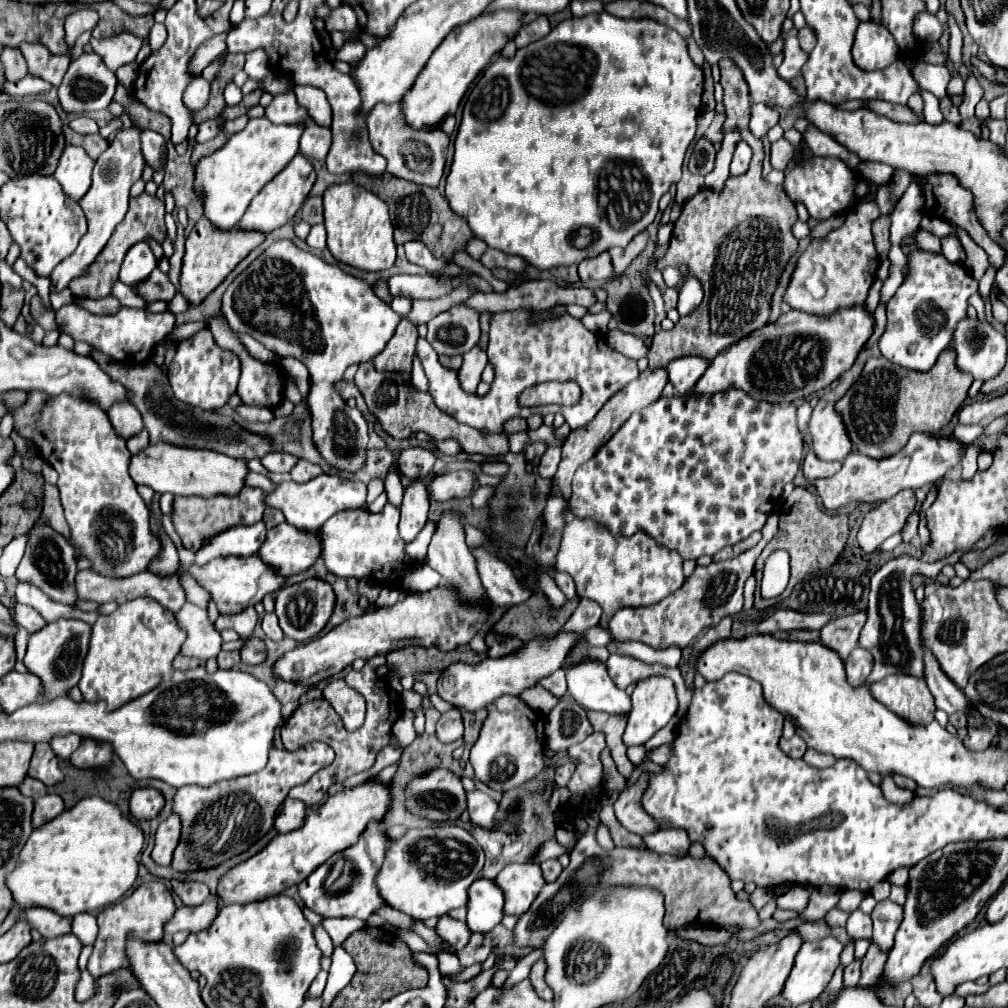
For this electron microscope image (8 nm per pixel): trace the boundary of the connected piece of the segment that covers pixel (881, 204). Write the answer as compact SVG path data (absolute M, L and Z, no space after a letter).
M886 183L886 185L880 185L874 201L876 201L876 205L878 205L878 209L880 209L882 215L886 215L888 207L890 207L890 205L888 205L888 197L892 197L892 195L890 195L890 185L888 185L888 183Z

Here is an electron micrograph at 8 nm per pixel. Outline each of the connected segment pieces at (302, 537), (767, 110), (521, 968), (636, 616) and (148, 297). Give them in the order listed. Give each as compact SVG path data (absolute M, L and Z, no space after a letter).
M288 523L268 529L266 541L260 547L260 557L276 569L276 573L300 573L306 571L320 555L320 541L314 533L304 533Z
M752 105L752 119L750 119L750 131L754 137L764 137L768 129L772 129L778 123L778 111L768 105Z
M534 949L526 957L519 959L515 968L509 972L508 979L502 988L507 989L512 985L528 978L532 965L535 963L535 961L542 957L543 951L541 949Z
M770 514L764 529L762 529L762 539L752 549L740 553L734 559L710 563L708 567L698 565L694 569L694 573L684 581L684 585L676 593L668 595L666 599L662 599L656 605L620 609L610 619L610 631L612 631L614 639L618 639L618 641L642 641L654 649L668 649L670 645L686 647L706 627L714 627L720 623L720 619L738 613L742 609L742 603L744 603L744 597L742 597L744 583L754 573L754 563L756 563L758 555L772 541L772 537L777 534L778 526L779 515Z
M158 267L152 271L152 277L148 277L148 281L144 281L144 285L136 285L134 289L144 301L170 301L176 293L176 287L170 283L168 275L164 275Z

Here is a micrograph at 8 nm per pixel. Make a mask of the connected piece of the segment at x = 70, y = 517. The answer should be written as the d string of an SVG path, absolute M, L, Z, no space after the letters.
M30 391L28 401L22 407L12 409L12 413L16 419L14 427L20 431L20 435L32 439L42 457L58 471L58 489L66 521L70 525L72 543L82 551L82 557L92 563L92 571L112 579L146 571L150 563L162 553L162 543L150 529L148 505L136 491L136 483L128 473L132 455L126 447L126 439L114 433L108 415L92 401L82 401L68 393L48 397L38 391Z

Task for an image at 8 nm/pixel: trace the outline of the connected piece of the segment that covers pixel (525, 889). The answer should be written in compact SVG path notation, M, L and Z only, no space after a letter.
M512 863L506 865L500 875L496 877L496 883L506 893L506 915L520 915L526 913L536 899L536 893L546 885L546 879L542 877L542 869L538 863Z

